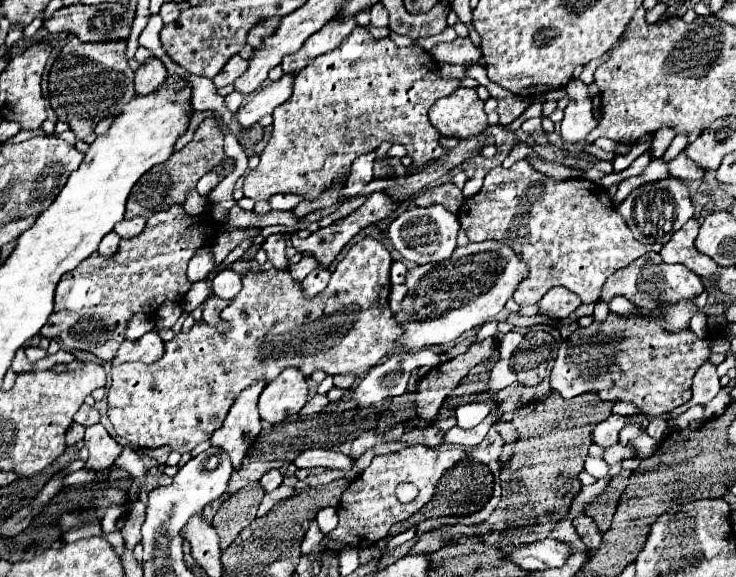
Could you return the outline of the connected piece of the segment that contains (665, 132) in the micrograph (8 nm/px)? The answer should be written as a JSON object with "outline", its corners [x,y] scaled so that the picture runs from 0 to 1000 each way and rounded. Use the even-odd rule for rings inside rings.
{"outline":[[[898,222],[898,225],[890,232],[887,250],[885,250],[885,260],[882,260],[885,277],[898,274],[898,270],[904,267],[904,260],[909,256],[909,250],[914,246],[914,239],[917,239],[917,236],[920,236],[920,232],[914,229],[914,222]]]}

